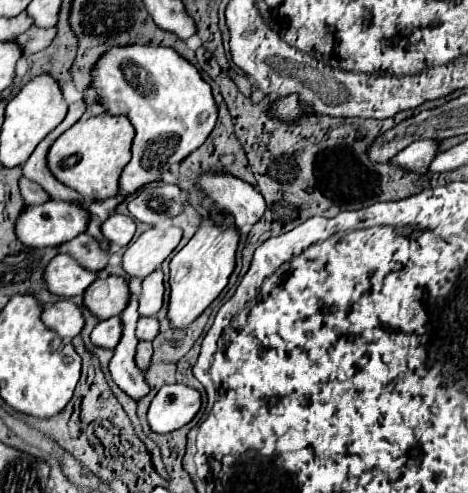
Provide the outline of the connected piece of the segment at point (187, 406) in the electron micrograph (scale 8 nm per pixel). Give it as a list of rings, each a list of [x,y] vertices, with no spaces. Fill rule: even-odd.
[[[168,384],[160,388],[148,410],[148,422],[154,432],[168,434],[188,424],[200,410],[200,392],[184,384]]]

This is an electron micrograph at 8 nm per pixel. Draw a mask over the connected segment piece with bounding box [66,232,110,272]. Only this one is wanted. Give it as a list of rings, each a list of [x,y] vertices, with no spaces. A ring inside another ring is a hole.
[[[86,232],[66,242],[66,252],[92,272],[104,270],[110,258],[110,254],[104,254],[104,250],[100,250],[100,242],[96,242],[96,238],[90,238],[90,234]]]

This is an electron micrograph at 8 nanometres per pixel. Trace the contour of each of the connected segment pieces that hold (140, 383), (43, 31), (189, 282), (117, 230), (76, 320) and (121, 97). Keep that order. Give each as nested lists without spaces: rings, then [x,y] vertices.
[[[132,296],[128,308],[120,314],[120,318],[122,318],[124,332],[122,332],[120,344],[114,348],[114,356],[110,362],[110,374],[112,374],[112,380],[118,384],[118,388],[124,390],[134,402],[138,402],[150,392],[150,386],[144,380],[144,372],[134,362],[136,344],[138,344],[138,338],[134,334],[136,320],[138,320],[136,296]]]
[[[30,26],[24,34],[18,36],[18,40],[22,42],[24,54],[34,54],[44,50],[56,36],[56,28],[38,28],[38,26]]]
[[[224,216],[222,224],[216,224],[210,218],[204,218],[198,226],[192,240],[172,258],[170,262],[170,306],[168,316],[172,326],[184,328],[190,326],[208,306],[212,300],[218,298],[218,294],[228,284],[230,274],[236,266],[236,250],[238,250],[240,234],[234,226],[232,216]]]
[[[110,214],[100,230],[104,230],[104,238],[108,238],[110,246],[124,248],[132,240],[132,236],[136,232],[136,224],[134,224],[134,220],[130,216]]]
[[[68,300],[46,306],[42,312],[42,322],[54,332],[58,332],[58,336],[62,336],[64,340],[72,340],[84,328],[84,316],[80,308]]]
[[[126,46],[112,48],[104,54],[92,72],[94,88],[102,90],[102,102],[110,114],[124,114],[136,130],[132,160],[120,176],[120,192],[130,196],[142,186],[156,182],[162,170],[184,160],[212,132],[218,108],[212,88],[202,80],[198,70],[164,46]]]

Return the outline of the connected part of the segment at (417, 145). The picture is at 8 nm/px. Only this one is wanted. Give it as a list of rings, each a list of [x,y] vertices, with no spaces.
[[[418,140],[418,142],[412,142],[396,158],[392,158],[392,164],[398,164],[398,166],[404,166],[406,170],[424,174],[424,172],[428,172],[430,162],[440,152],[438,144],[440,144],[440,140]]]

